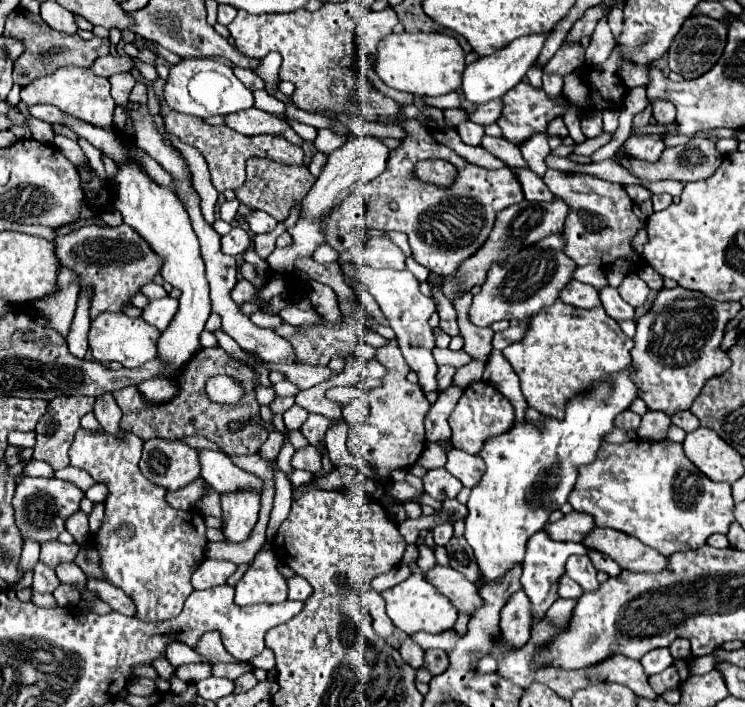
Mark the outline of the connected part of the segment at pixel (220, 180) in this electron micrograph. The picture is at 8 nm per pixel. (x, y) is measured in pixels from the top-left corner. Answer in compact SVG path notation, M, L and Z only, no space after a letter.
M170 112L168 116L164 116L164 124L166 130L170 130L172 134L176 134L182 142L198 148L202 152L202 156L208 162L210 168L210 176L212 176L212 184L218 192L224 190L236 190L244 184L246 180L246 160L252 156L264 156L264 158L272 158L276 162L286 162L286 164L302 164L304 162L304 152L300 146L290 144L288 140L282 140L278 136L242 136L234 130L230 130L228 126L220 124L220 126L210 126L204 124L200 118L196 116L188 116L188 114L180 114L180 112Z

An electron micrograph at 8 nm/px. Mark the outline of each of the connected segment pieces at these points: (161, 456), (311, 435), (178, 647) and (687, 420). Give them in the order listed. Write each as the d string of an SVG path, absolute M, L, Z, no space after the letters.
M152 438L144 442L140 472L166 490L180 490L190 480L200 478L198 452L178 440Z
M310 414L308 416L308 420L302 424L302 428L300 428L300 432L308 438L308 442L314 446L314 448L318 448L318 452L322 452L324 454L324 434L326 434L326 430L330 428L330 426L334 426L334 424L338 424L340 420L330 420L330 418L326 418L326 416L318 416L318 414Z
M172 642L172 644L168 644L168 648L166 648L166 658L168 658L170 664L174 664L174 668L176 668L176 666L182 666L182 664L206 663L205 659L201 657L196 650L188 648L188 646L182 644L182 642Z
M688 410L686 412L676 412L676 416L672 418L672 424L680 426L684 432L694 432L700 426L698 418L692 412L688 412Z

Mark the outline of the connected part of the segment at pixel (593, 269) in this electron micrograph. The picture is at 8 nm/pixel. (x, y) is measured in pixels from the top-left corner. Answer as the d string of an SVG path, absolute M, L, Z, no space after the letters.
M588 264L588 266L578 266L574 270L574 278L580 280L580 282L586 282L586 284L592 284L596 290L600 290L600 284L606 286L606 278L604 278L604 272L600 266L596 264Z

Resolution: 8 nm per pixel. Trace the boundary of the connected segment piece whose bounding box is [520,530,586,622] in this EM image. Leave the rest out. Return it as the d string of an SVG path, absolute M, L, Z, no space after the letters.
M544 530L536 532L528 540L526 560L522 564L524 572L522 572L520 582L522 582L522 590L530 598L532 620L534 622L538 622L548 612L548 608L560 598L560 594L558 594L558 580L564 574L564 564L566 564L566 560L568 560L570 554L586 554L586 548L582 544L576 544L576 542L554 542L554 540L548 538L548 534Z

